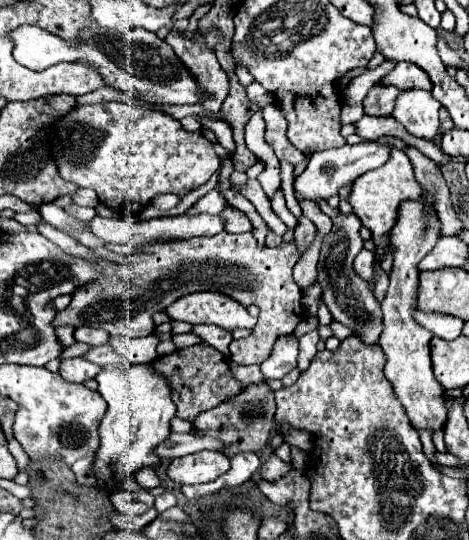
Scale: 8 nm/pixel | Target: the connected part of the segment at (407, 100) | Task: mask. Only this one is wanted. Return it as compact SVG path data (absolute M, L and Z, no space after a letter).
M406 90L400 92L394 108L394 118L406 126L406 130L428 142L434 142L440 134L438 110L440 102L434 100L432 92L426 90Z

